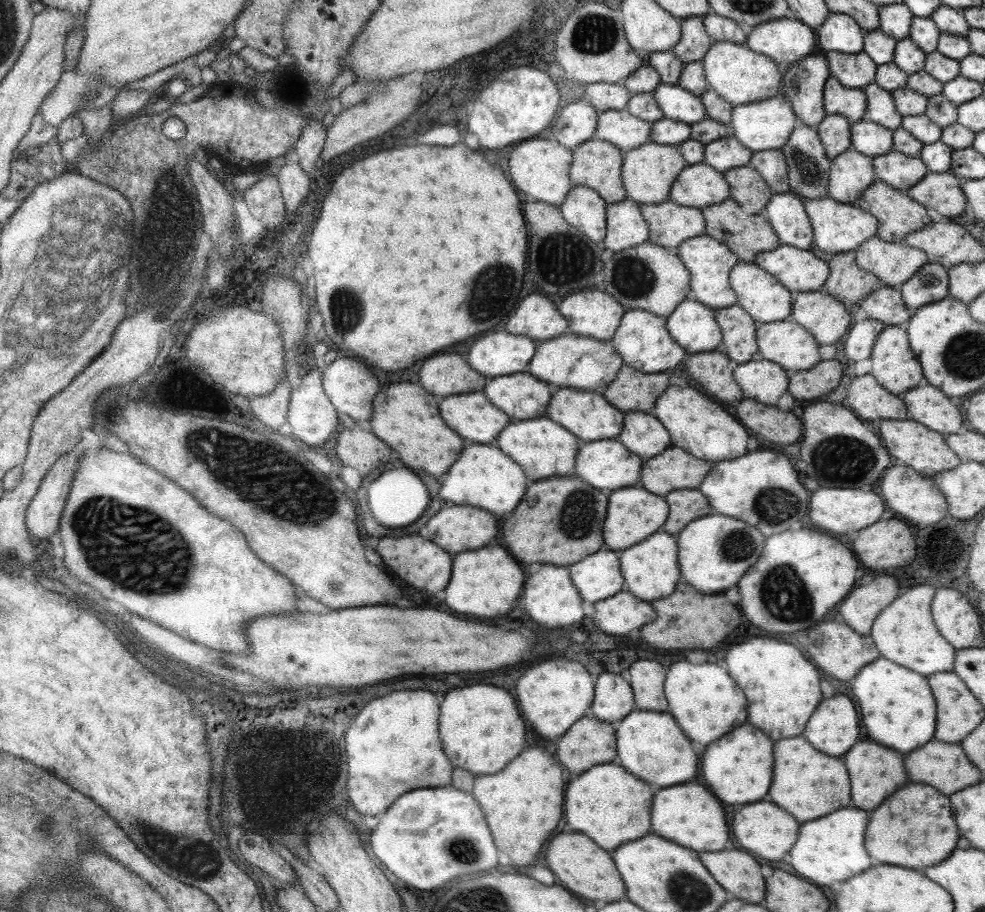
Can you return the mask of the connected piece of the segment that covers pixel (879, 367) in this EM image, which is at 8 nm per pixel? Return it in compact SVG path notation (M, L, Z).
M885 325L873 343L870 359L872 367L869 374L873 375L879 386L885 386L885 390L888 390L890 394L901 396L906 390L911 390L924 383L922 368L917 355L908 345L904 325Z

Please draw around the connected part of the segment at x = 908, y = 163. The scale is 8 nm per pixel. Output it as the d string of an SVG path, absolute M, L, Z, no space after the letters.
M893 150L872 157L872 166L876 180L899 191L914 186L929 172L918 156L907 156Z

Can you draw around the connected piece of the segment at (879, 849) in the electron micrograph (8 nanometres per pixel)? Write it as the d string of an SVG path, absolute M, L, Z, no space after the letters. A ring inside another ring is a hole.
M907 784L885 798L873 810L865 830L864 847L867 854L881 864L897 864L911 870L923 870L925 866L945 860L955 848L957 838L959 834L955 828L949 798L931 786Z

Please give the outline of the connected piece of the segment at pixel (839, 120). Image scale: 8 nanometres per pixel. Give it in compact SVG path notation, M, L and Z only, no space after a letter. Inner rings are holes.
M826 114L815 128L829 161L851 148L850 123L844 116Z

